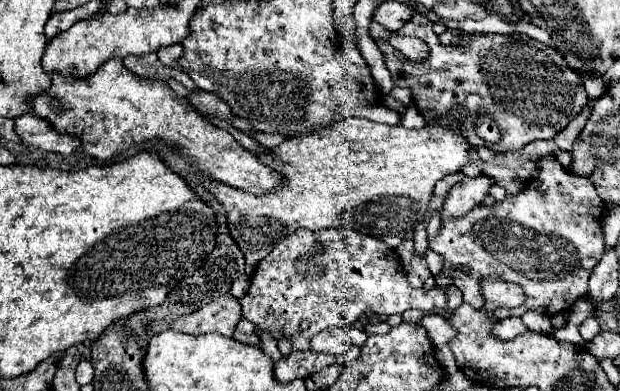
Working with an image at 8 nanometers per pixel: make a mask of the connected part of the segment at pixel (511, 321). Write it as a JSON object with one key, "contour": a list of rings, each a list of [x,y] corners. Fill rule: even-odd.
{"contour":[[[509,317],[507,321],[497,321],[495,327],[493,327],[493,333],[495,333],[495,337],[499,337],[503,341],[509,341],[517,335],[527,333],[527,327],[525,327],[521,317]]]}

